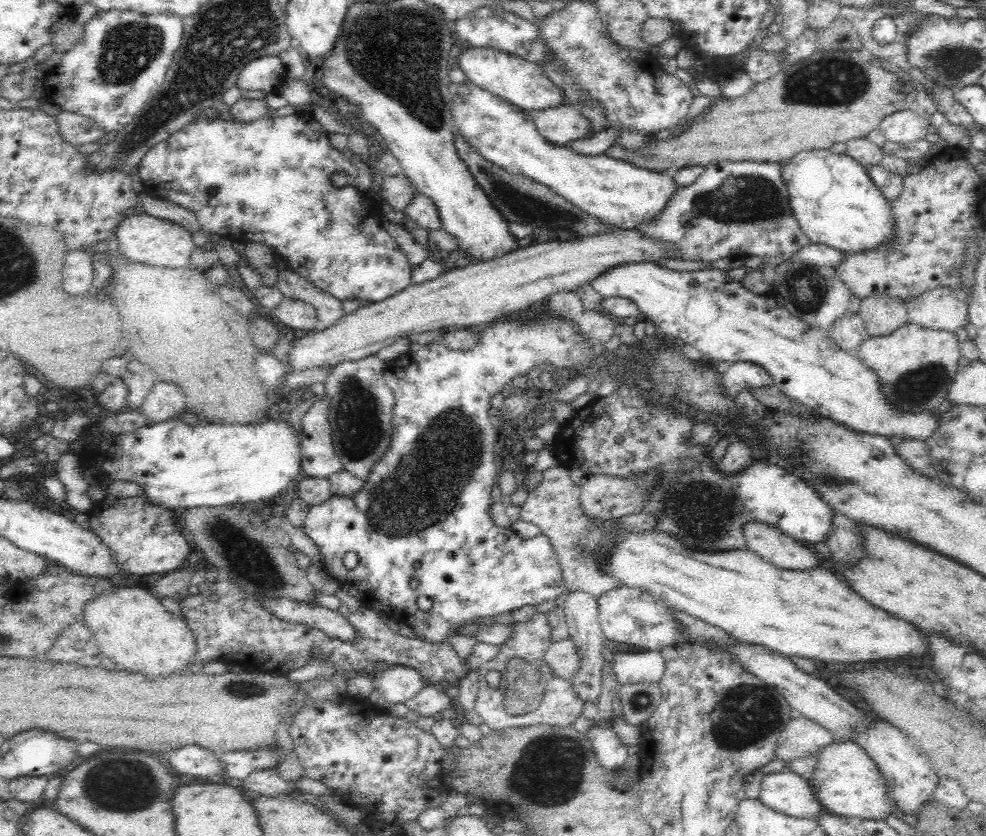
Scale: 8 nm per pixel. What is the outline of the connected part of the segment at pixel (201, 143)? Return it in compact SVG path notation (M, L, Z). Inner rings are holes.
M206 110L200 114L199 118L193 123L188 123L184 126L183 130L172 134L165 142L160 142L153 146L144 156L139 163L140 177L142 177L143 190L145 195L153 197L160 197L166 200L171 200L174 204L179 204L182 208L190 210L196 215L196 218L204 230L210 230L216 235L226 237L232 242L234 241L250 241L262 243L273 249L276 255L281 257L285 263L285 268L299 274L308 282L315 285L316 288L327 292L346 302L350 299L358 299L362 301L362 306L371 305L375 302L380 302L401 290L411 285L411 270L412 265L406 258L404 251L396 243L396 240L388 235L388 232L382 226L382 214L378 201L367 191L362 193L356 187L346 186L344 188L336 188L332 185L330 174L336 171L344 171L348 176L356 178L359 176L358 170L350 164L349 160L344 158L342 152L337 151L331 147L328 139L328 132L323 126L317 122L312 113L294 113L294 112L281 112L280 114L272 114L250 123L238 123L236 120L224 122L224 120L207 120L209 116L213 116L213 110ZM210 186L219 188L216 196L209 196L207 193Z

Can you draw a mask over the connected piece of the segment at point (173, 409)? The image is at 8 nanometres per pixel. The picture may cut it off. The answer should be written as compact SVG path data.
M157 381L154 387L150 389L148 396L144 398L142 403L142 413L149 416L150 422L157 423L168 419L175 418L177 415L185 411L186 395L184 391L176 384Z

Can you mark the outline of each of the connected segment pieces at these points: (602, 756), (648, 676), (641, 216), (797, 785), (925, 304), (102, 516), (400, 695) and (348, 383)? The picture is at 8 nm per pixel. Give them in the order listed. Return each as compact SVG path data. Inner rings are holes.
M598 723L586 736L590 739L600 764L605 769L619 773L629 754L627 745L620 741L620 737L612 731L611 726Z
M660 651L618 654L612 665L621 685L637 682L657 684L664 678L666 661Z
M474 83L452 84L453 118L457 133L491 164L509 174L542 183L568 202L584 209L604 223L635 229L658 214L679 186L671 172L656 173L631 163L609 158L597 151L581 155L567 146L555 146L537 130L532 113L513 106Z
M787 768L763 776L758 799L769 809L796 818L815 820L822 809L810 783Z
M936 288L904 304L907 322L937 331L955 331L968 323L962 288Z
M141 496L118 498L118 503L112 511L102 508L90 513L91 526L96 535L107 546L108 552L119 568L128 575L144 576L152 574L165 575L183 566L184 558L190 557L190 542L182 538L179 525L172 522L175 512L152 506Z
M391 665L379 671L374 675L373 682L375 690L382 696L382 705L385 708L411 699L426 685L417 670L400 665Z
M368 355L359 361L344 361L332 367L324 380L327 421L331 426L333 449L344 470L364 480L372 465L389 447L395 396L384 378L385 361Z

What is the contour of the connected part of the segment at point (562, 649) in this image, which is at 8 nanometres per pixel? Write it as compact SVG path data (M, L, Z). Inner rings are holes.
M571 639L554 642L544 654L544 659L556 676L566 680L574 678L582 670L582 658Z

